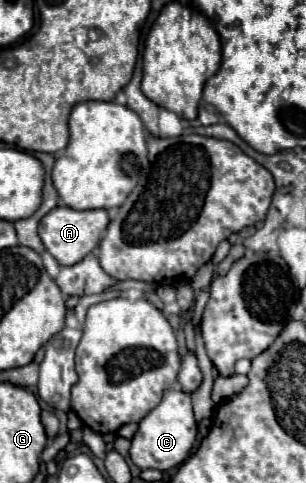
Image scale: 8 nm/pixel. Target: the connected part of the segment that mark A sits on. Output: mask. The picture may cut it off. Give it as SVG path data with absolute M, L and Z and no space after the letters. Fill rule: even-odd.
M66 205L54 207L50 213L46 213L40 221L40 237L44 247L54 255L54 259L60 265L74 265L82 261L88 253L94 251L94 247L100 243L104 229L108 225L108 213L106 209L98 211L74 211Z

